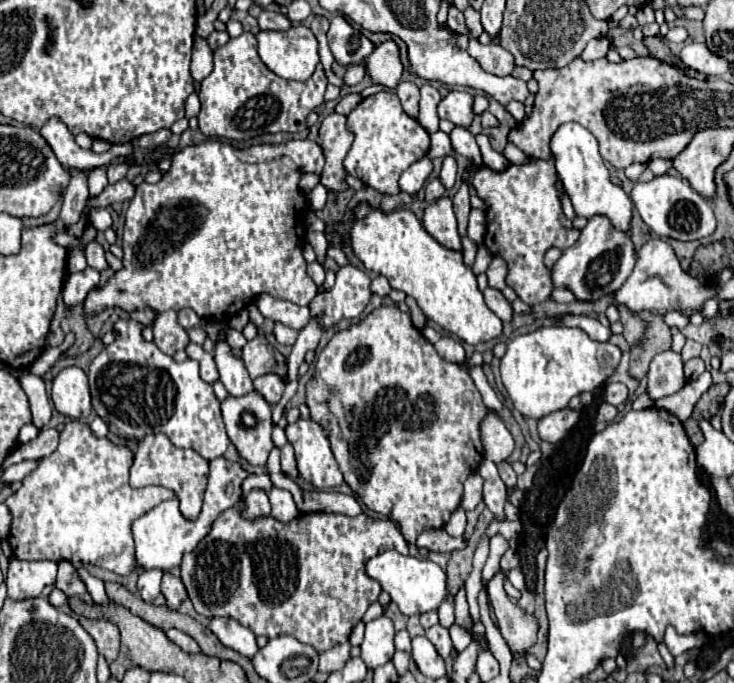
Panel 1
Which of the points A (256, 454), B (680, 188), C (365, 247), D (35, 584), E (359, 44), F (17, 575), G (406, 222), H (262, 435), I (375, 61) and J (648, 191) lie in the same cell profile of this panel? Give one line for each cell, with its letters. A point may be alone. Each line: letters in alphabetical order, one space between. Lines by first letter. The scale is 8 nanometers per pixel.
A H
B J
C G
D F
E
I

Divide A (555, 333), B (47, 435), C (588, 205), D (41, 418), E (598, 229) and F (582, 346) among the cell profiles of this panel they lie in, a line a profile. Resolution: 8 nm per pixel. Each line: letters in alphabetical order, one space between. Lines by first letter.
A F
B
C
D
E

